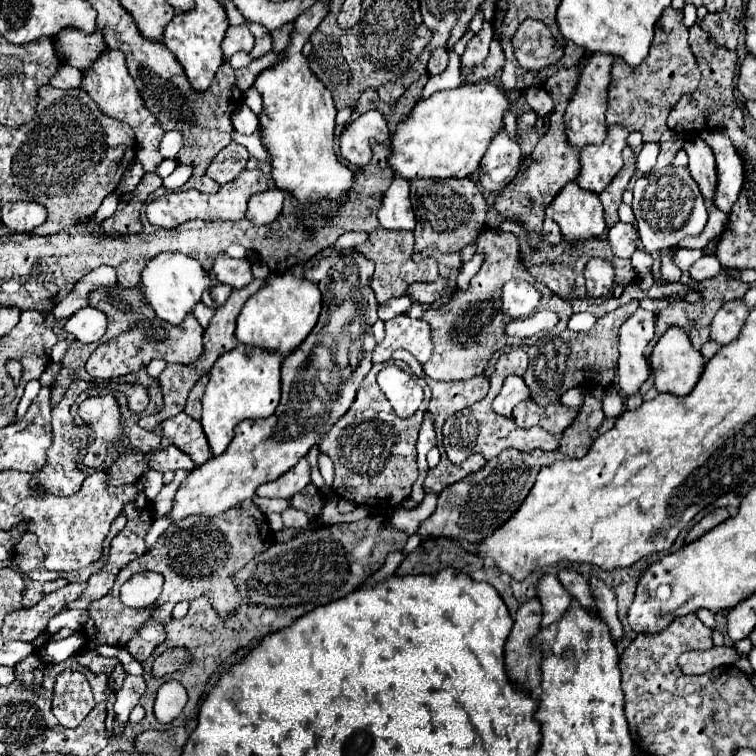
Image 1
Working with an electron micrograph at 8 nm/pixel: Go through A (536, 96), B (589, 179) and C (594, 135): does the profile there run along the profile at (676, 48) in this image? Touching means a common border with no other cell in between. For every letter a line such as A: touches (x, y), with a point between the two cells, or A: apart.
A: apart
B: touches (620, 125)
C: touches (608, 92)

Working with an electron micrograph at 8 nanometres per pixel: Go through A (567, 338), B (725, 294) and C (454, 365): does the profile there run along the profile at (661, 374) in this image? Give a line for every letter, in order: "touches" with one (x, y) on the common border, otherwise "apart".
A: apart
B: touches (665, 332)
C: apart

